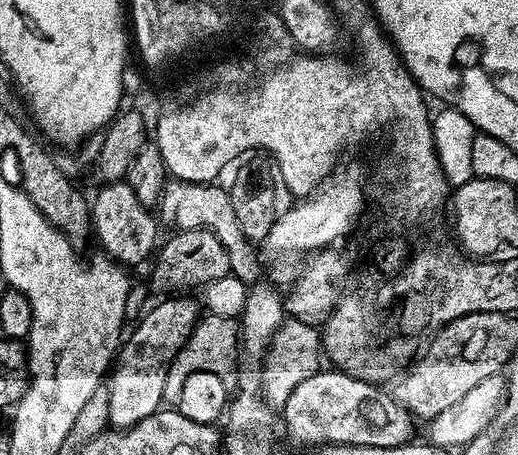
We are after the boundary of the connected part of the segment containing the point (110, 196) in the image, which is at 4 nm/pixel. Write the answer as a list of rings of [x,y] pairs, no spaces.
[[[127,182],[104,185],[93,198],[91,211],[93,214],[93,230],[112,261],[123,266],[143,263],[152,252],[157,240],[156,219],[144,208],[136,196],[134,187]]]

